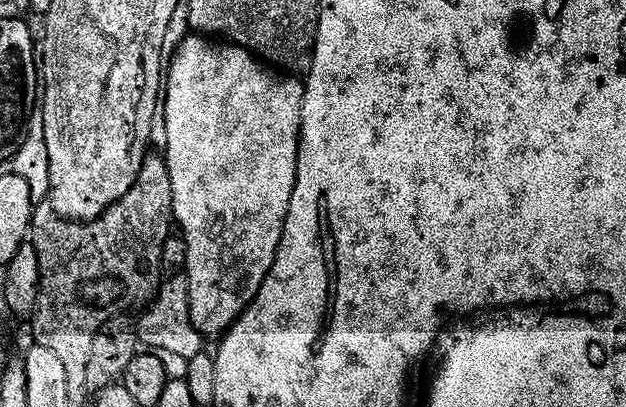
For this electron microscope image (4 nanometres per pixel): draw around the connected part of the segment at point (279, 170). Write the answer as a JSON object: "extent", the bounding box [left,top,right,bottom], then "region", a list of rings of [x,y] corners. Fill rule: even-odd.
{"extent":[162,33,305,337],"region":[[[199,33],[189,34],[182,41],[179,55],[167,68],[162,127],[164,123],[168,134],[166,162],[172,186],[172,213],[178,227],[184,230],[184,243],[188,246],[190,321],[200,336],[220,337],[227,333],[258,297],[274,265],[298,169],[305,84],[296,79],[299,78],[277,73],[245,47],[213,41]]]}

